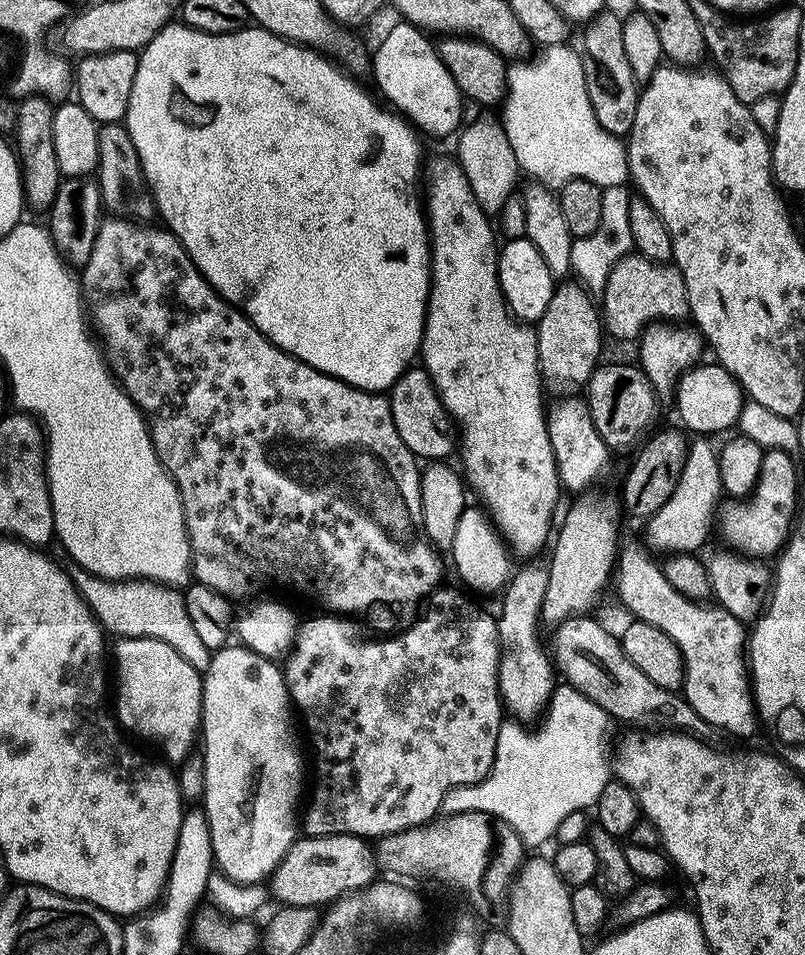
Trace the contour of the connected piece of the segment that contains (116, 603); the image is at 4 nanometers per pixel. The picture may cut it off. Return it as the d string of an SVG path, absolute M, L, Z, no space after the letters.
M129 578L127 580L105 580L103 581L102 587L104 587L104 616L102 612L102 624L109 633L114 632L113 634L117 637L137 636L138 638L154 638L161 642L166 642L166 644L172 646L174 650L176 650L178 654L186 660L186 662L190 662L191 666L194 666L199 670L207 668L208 664L212 660L212 652L208 649L208 647L206 647L206 645L204 645L202 638L198 638L198 634L194 630L194 625L190 622L190 614L186 614L186 606L184 605L183 595L181 595L175 587L167 584L156 584L153 580L137 580L135 578Z

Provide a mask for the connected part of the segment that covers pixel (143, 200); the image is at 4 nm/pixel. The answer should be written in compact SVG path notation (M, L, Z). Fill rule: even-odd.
M123 123L101 124L98 134L98 158L94 173L100 186L100 202L105 213L113 212L120 222L134 220L152 222L157 219L156 200L144 177L138 150L134 150L134 138L130 138Z

